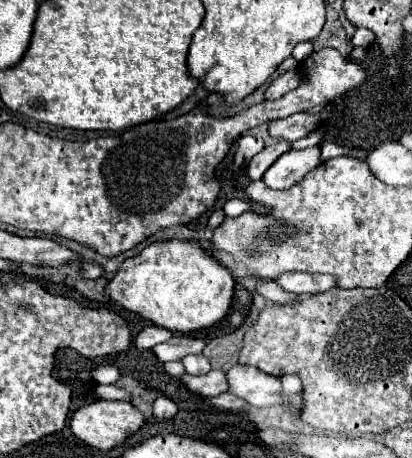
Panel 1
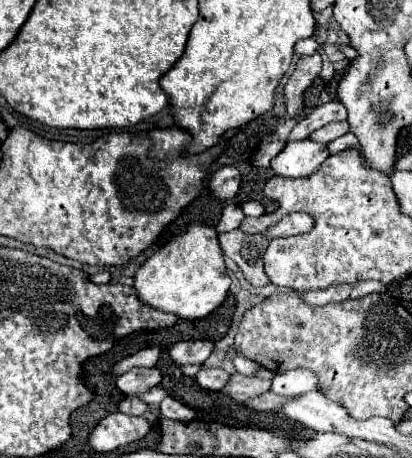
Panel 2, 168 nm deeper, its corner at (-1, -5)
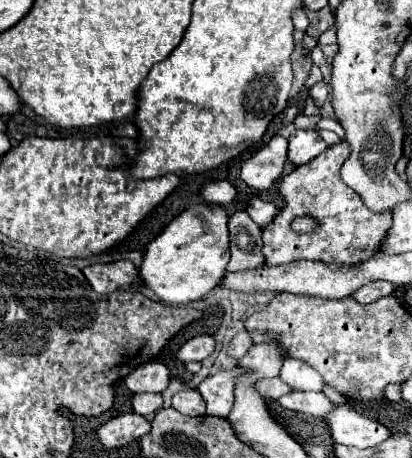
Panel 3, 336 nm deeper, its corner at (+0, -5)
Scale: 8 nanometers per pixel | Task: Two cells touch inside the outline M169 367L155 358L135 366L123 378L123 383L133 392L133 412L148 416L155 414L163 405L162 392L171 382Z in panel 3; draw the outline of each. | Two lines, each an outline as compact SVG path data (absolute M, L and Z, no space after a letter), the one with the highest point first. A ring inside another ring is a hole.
M155 358L148 362L135 366L123 378L123 383L135 394L162 393L171 382L171 371L169 367Z
M142 393L133 395L132 409L133 412L148 416L155 414L163 405L161 393Z

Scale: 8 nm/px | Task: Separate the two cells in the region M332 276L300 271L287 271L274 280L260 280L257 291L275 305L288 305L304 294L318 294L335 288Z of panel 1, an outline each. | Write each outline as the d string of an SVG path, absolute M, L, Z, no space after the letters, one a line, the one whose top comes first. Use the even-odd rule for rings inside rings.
M300 271L284 272L274 281L285 291L296 293L298 296L324 293L336 286L336 280L332 276Z
M260 280L258 282L257 291L263 295L266 300L275 305L288 305L293 301L299 300L296 293L290 293L282 289L274 280Z

